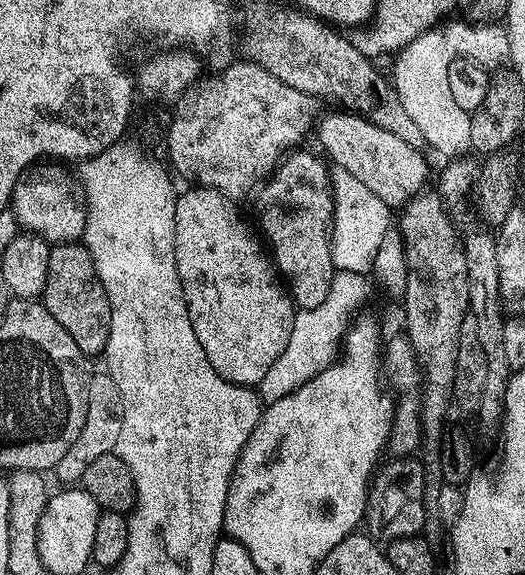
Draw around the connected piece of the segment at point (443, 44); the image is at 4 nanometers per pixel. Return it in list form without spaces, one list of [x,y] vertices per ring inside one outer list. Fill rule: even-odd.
[[[465,19],[449,21],[422,32],[398,51],[393,58],[392,86],[404,111],[424,135],[427,146],[443,153],[446,159],[454,159],[454,125],[466,125],[471,114],[460,111],[447,90],[450,57],[478,57],[478,65],[494,71],[497,65],[507,64],[509,49],[508,35],[501,24],[471,24]]]

